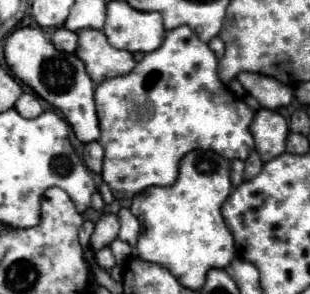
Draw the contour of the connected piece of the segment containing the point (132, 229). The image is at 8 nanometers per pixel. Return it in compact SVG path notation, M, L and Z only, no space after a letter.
M121 208L117 216L119 216L119 222L121 222L119 238L121 238L121 240L127 240L127 244L131 244L131 248L135 248L137 238L139 238L139 232L141 232L139 220L131 214L129 208Z

